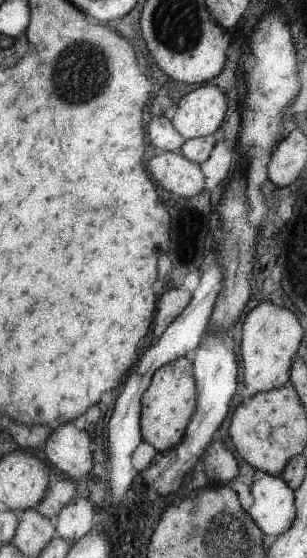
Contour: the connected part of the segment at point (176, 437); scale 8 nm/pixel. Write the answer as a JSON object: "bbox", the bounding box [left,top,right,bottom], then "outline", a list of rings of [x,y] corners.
{"bbox":[141,357,198,455],"outline":[[[181,357],[161,367],[143,396],[141,432],[143,441],[150,443],[159,455],[179,447],[186,436],[188,424],[197,410],[198,386],[195,384],[194,363]]]}

